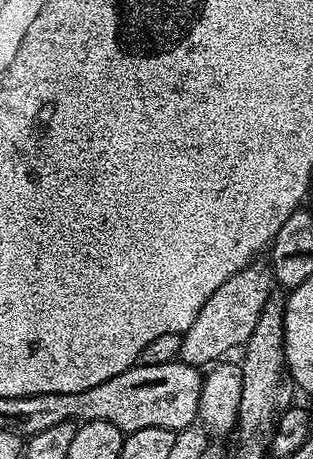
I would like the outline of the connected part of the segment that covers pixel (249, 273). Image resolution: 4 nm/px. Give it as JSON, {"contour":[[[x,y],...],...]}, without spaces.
{"contour":[[[262,258],[253,260],[238,274],[231,275],[206,300],[206,305],[202,306],[195,321],[183,333],[178,353],[181,363],[202,368],[223,359],[223,355],[230,350],[245,345],[256,327],[266,301],[273,293],[272,288],[274,289],[274,277],[271,265]]]}

